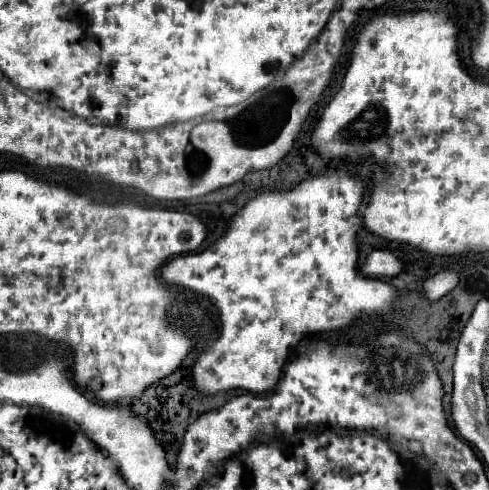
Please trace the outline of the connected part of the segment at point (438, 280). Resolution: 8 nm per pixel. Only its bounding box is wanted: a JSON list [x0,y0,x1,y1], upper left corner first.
[423,270,459,302]

